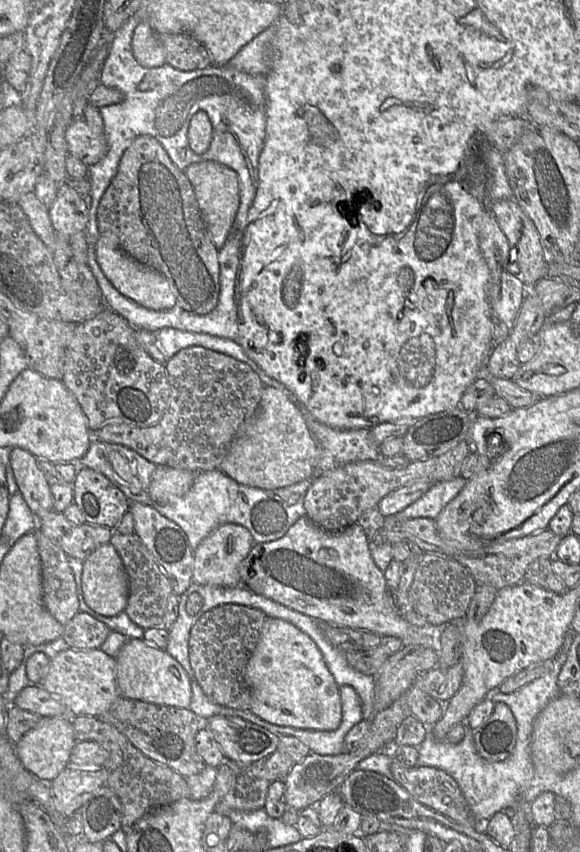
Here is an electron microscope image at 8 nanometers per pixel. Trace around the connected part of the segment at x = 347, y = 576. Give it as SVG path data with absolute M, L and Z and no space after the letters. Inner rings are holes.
M305 515L299 518L283 537L254 544L239 567L241 585L317 621L368 630L381 636L395 636L401 639L403 645L434 646L436 636L433 632L410 624L388 601L389 587L384 572L372 558L369 543L364 529L357 523L338 532L328 532Z

